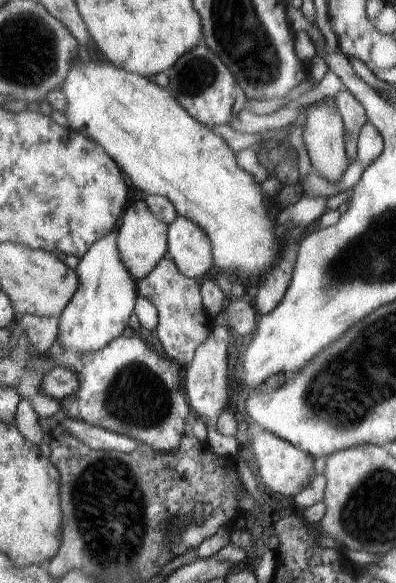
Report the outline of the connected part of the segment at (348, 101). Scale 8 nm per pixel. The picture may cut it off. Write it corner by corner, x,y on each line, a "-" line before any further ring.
340,90
334,97
334,102
343,120
346,134
345,151
349,164
352,164
358,155
356,148
358,134
362,126
368,122
366,110
362,103
358,102
358,99
347,90

